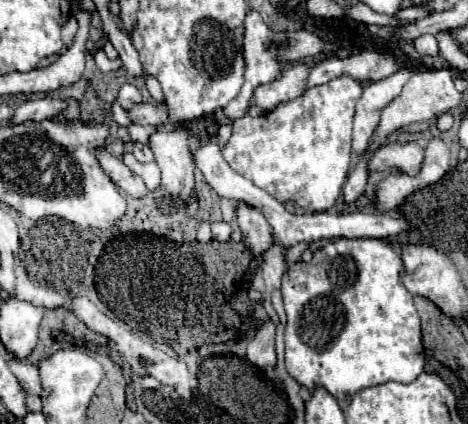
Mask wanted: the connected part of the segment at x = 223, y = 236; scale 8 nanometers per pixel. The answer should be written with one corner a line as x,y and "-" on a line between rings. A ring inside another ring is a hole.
212,222
212,236
218,242
228,242
232,234
232,226
228,222

